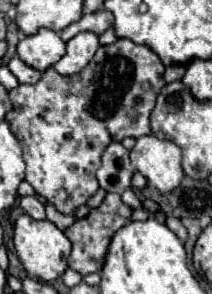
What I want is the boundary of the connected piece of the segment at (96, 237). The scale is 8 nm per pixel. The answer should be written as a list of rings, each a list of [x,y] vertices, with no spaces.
[[[108,193],[100,207],[92,209],[88,217],[78,219],[72,227],[68,227],[68,229],[64,231],[66,237],[68,237],[70,243],[72,243],[72,253],[70,253],[70,259],[68,259],[68,267],[72,267],[74,271],[78,271],[80,275],[98,273],[98,271],[102,269],[102,265],[104,265],[104,257],[106,257],[106,251],[108,251],[108,245],[110,245],[112,235],[114,235],[122,225],[126,225],[130,213],[132,213],[132,209],[122,203],[122,199],[120,199],[118,193]]]

